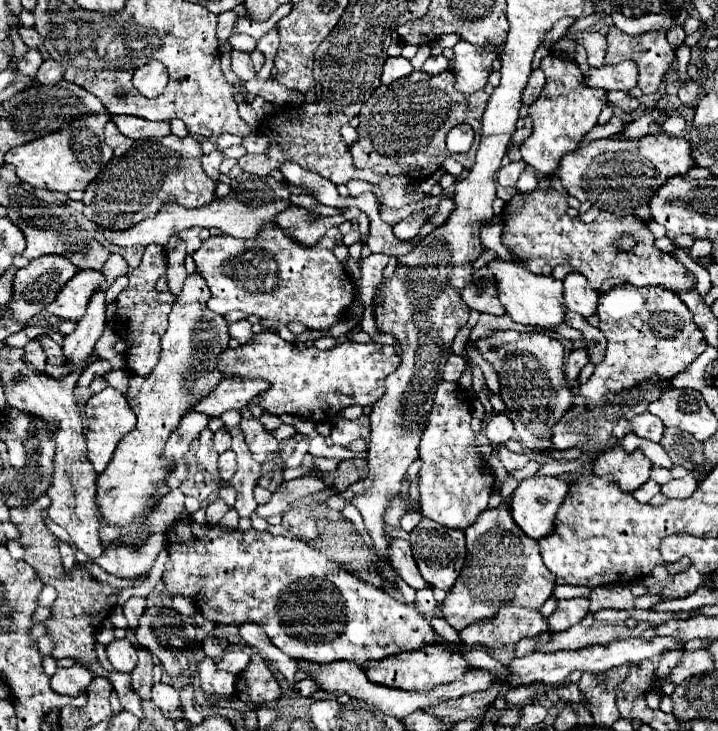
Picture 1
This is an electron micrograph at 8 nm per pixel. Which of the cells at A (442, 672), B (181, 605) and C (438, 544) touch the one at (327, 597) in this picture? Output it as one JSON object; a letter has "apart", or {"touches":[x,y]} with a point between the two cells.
{"A":{"touches":[410,651]},"B":{"touches":[188,596]},"C":"apart"}

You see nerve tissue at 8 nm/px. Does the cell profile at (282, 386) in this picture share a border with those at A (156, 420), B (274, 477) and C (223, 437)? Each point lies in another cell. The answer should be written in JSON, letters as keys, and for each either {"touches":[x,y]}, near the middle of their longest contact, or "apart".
{"A":{"touches":[218,361]},"B":"apart","C":"apart"}

